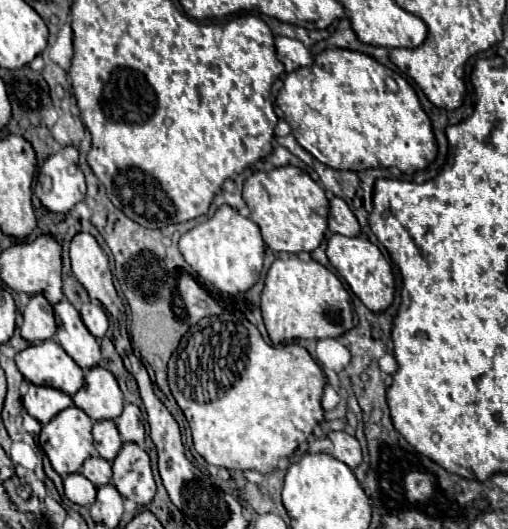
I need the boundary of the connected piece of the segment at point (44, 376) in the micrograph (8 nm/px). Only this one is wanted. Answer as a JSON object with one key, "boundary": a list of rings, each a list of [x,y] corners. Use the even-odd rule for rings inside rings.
{"boundary":[[[53,339],[21,351],[17,367],[29,383],[55,387],[71,397],[83,387],[83,369]]]}

